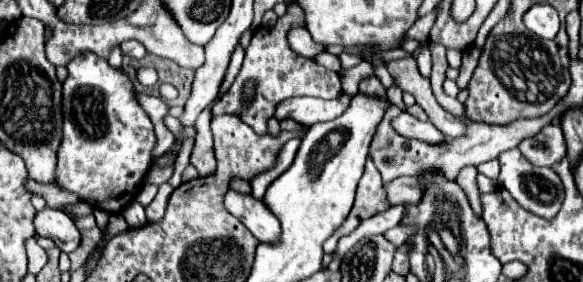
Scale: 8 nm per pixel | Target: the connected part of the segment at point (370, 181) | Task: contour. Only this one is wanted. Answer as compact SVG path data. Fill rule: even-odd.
M368 159L366 163L366 171L360 179L358 185L358 193L356 193L356 201L354 207L348 215L348 219L338 227L338 231L334 231L334 235L324 243L324 251L328 255L332 255L336 251L338 239L344 235L350 235L358 223L366 217L372 217L384 209L388 209L390 203L386 203L386 195L382 195L382 179L380 179L380 171L376 171L374 163Z

